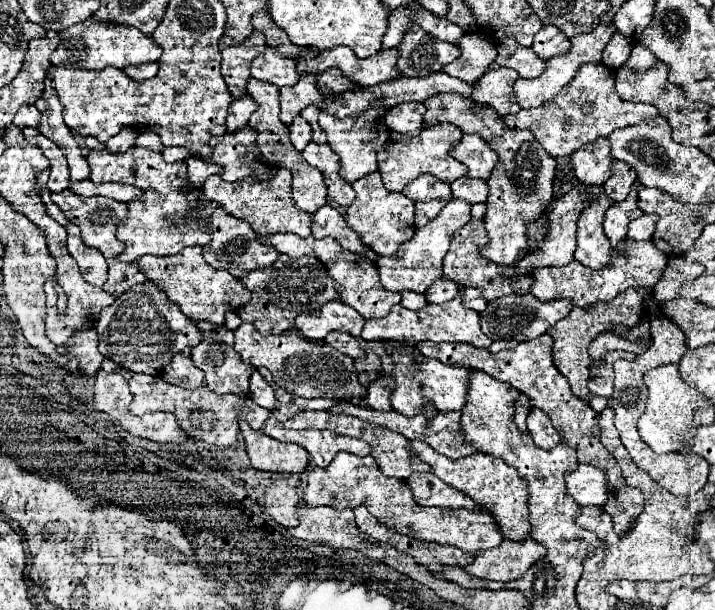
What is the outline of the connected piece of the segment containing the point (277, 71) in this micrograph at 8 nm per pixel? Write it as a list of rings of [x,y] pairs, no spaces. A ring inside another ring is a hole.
[[[266,46],[264,54],[252,62],[250,72],[252,72],[252,78],[276,84],[278,88],[294,86],[300,78],[300,74],[296,72],[296,62],[280,56],[270,46]]]

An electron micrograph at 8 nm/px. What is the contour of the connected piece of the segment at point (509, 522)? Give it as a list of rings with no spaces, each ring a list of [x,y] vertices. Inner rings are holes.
[[[414,440],[414,442],[410,442],[410,446],[412,446],[412,452],[416,456],[420,456],[420,460],[424,460],[432,466],[432,472],[440,480],[444,480],[452,488],[458,488],[460,492],[472,496],[472,500],[476,500],[476,504],[480,504],[482,510],[490,512],[508,540],[522,542],[524,538],[530,536],[532,526],[528,522],[528,506],[526,506],[528,504],[528,482],[518,476],[516,468],[508,466],[504,460],[500,460],[496,456],[488,456],[482,452],[460,458],[460,460],[450,460],[438,452],[434,452],[428,444]]]

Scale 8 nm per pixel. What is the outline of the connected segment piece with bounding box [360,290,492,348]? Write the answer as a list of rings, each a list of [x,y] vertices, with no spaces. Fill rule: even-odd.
[[[462,290],[456,294],[456,298],[444,302],[444,304],[426,304],[424,308],[412,312],[400,304],[392,308],[392,312],[386,318],[380,320],[368,320],[364,324],[364,330],[360,334],[364,340],[400,340],[408,346],[414,346],[420,340],[432,340],[432,342],[466,342],[478,348],[488,348],[492,340],[484,336],[480,330],[480,318],[474,310],[464,306]]]

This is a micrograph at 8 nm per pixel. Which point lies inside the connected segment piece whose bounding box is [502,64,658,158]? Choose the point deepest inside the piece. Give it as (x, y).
(587, 108)

